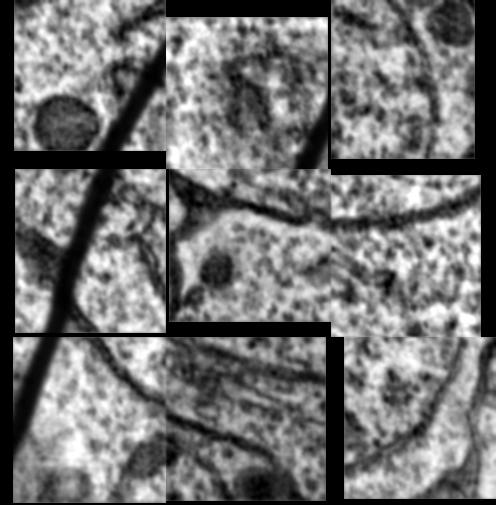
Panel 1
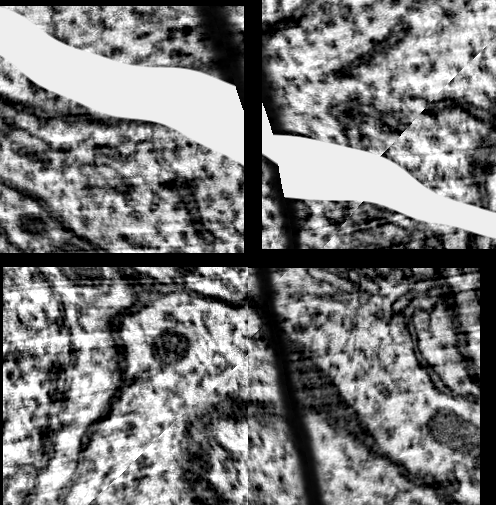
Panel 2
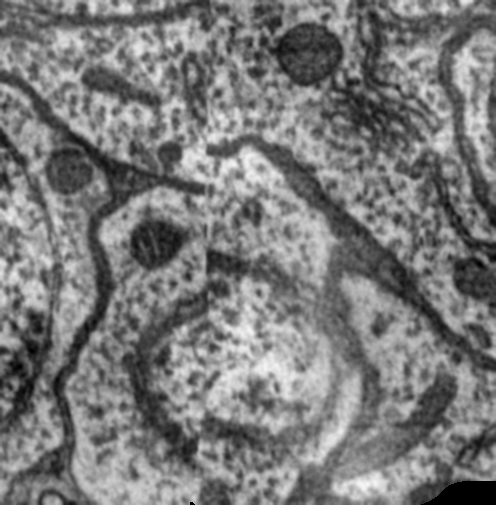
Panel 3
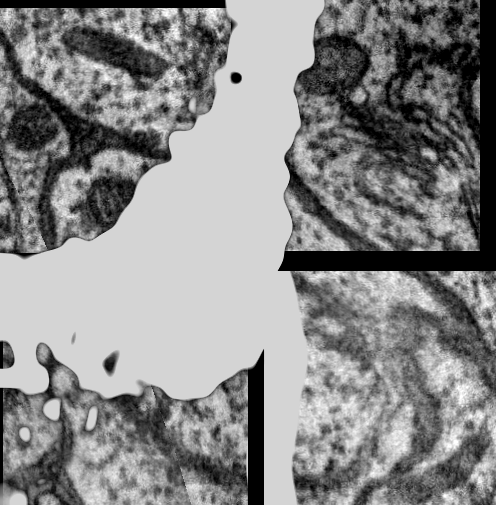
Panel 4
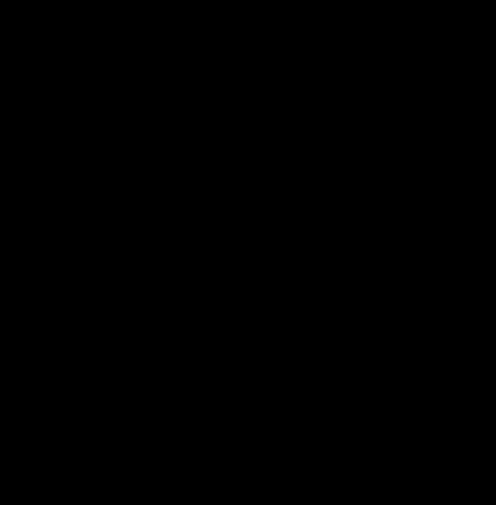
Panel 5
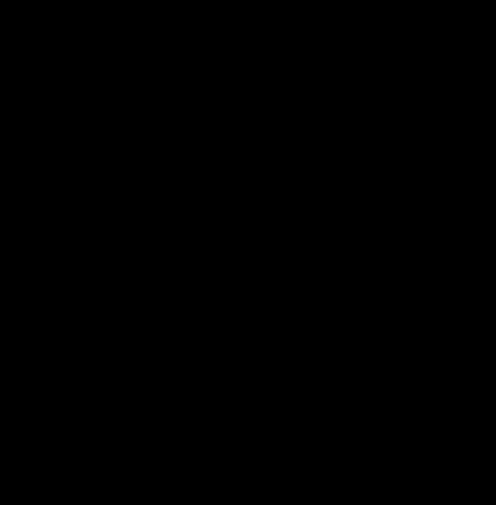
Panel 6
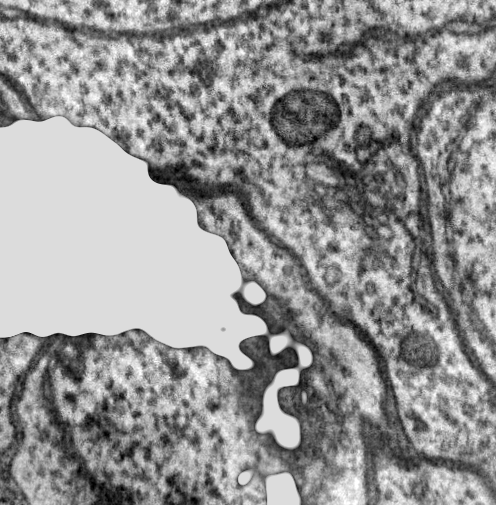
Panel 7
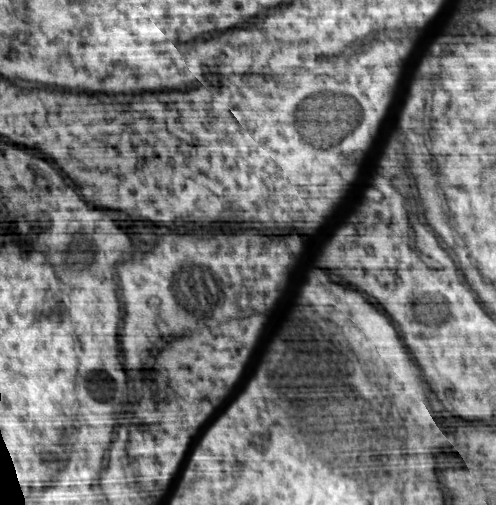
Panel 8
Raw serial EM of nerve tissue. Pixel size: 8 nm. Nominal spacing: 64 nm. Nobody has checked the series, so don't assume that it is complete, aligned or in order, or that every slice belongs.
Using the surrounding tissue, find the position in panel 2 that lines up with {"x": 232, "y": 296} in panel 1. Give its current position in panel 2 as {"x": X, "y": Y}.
{"x": 182, "y": 373}

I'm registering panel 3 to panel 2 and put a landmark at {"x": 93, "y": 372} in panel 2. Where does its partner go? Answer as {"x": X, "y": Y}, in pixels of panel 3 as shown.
{"x": 81, "y": 274}

